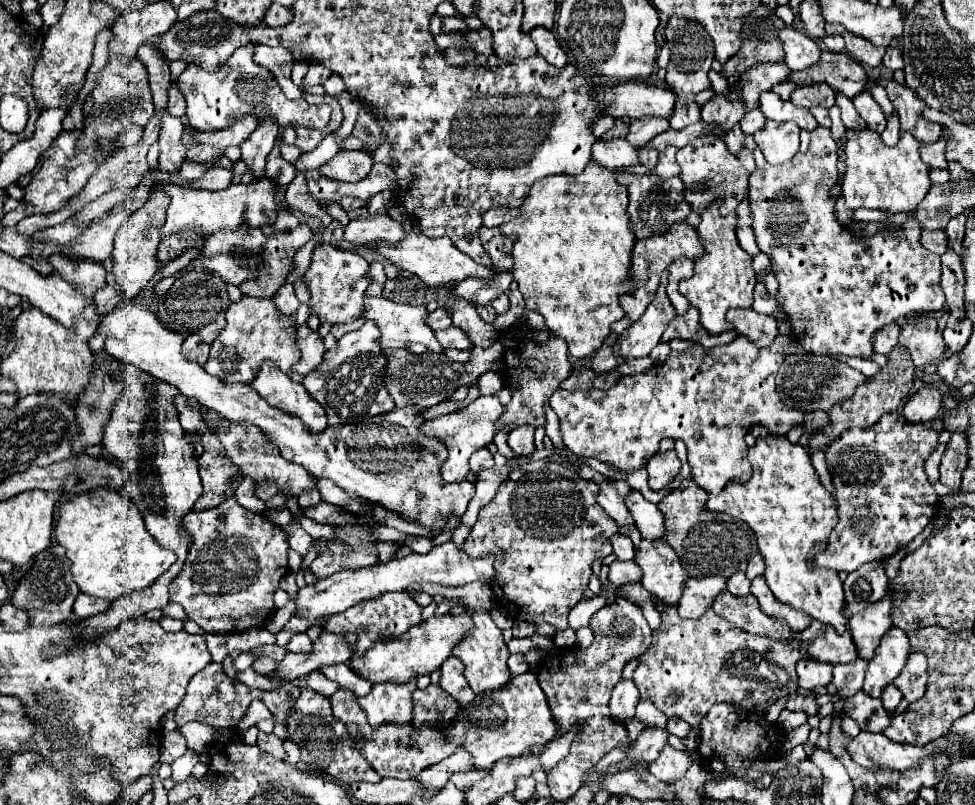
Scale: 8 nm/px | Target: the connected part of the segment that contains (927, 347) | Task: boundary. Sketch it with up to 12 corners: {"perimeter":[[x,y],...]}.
{"perimeter":[[932,317],[906,321],[900,343],[916,367],[944,357],[946,345]]}

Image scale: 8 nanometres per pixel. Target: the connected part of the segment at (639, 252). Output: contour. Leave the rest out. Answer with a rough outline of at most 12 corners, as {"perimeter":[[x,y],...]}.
{"perimeter":[[688,221],[636,242],[632,297],[620,297],[638,321],[676,257],[696,257],[702,245]]}

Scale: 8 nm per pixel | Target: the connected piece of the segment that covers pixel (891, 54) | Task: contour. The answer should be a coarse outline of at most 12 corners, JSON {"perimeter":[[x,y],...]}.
{"perimeter":[[892,47],[886,49],[882,67],[902,69],[902,53]]}

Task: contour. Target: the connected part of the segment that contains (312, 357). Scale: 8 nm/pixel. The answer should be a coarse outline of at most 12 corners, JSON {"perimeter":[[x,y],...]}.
{"perimeter":[[306,323],[298,327],[300,361],[292,373],[308,375],[324,357],[324,343]]}

